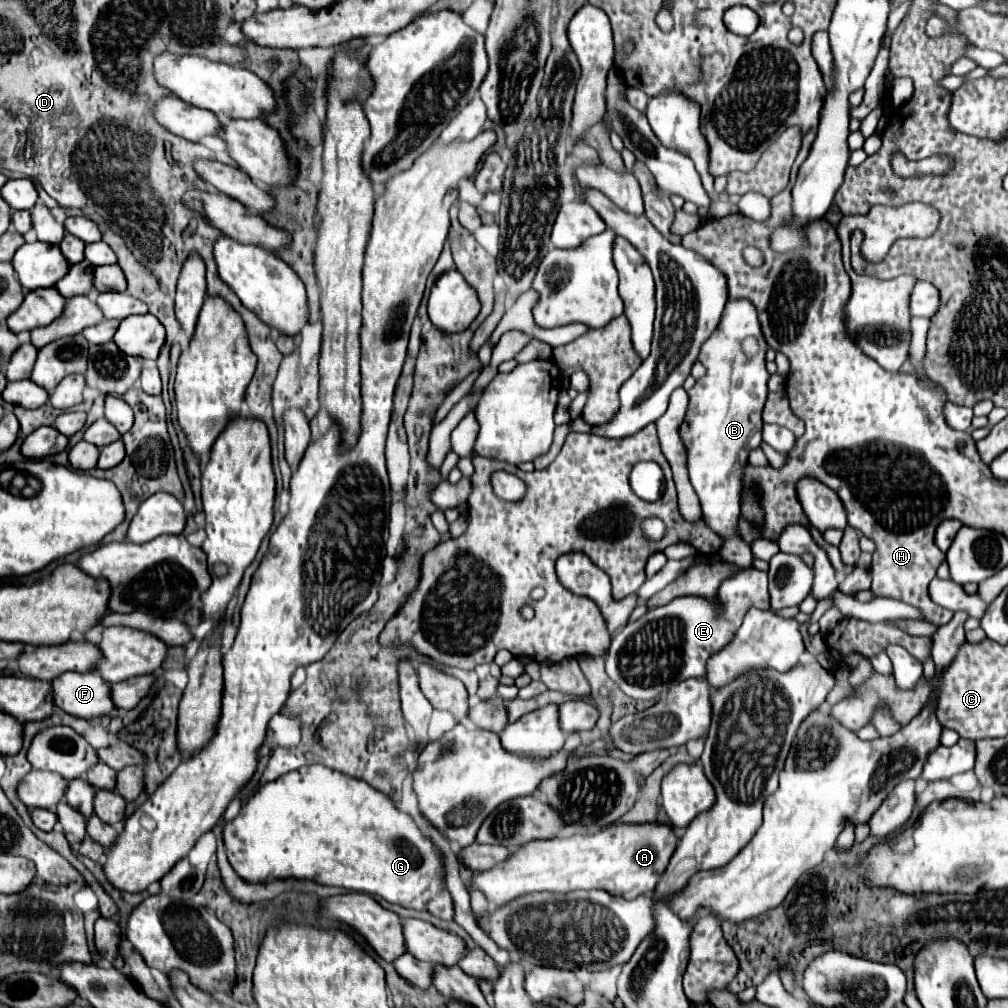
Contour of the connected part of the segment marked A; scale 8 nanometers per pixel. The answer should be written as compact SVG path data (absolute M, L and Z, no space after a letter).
M617 823L593 835L531 841L513 849L511 857L511 849L501 845L473 843L463 849L461 863L471 871L481 871L473 875L473 885L477 885L485 893L487 901L495 907L535 891L567 893L575 889L603 889L611 895L635 899L637 895L657 887L663 871L667 869L669 857L677 847L677 841L675 829L667 823Z

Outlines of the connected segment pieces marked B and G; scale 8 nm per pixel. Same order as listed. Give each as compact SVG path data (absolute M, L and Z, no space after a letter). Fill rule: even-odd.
M747 299L727 301L717 329L711 333L711 337L701 347L699 361L707 367L707 375L703 379L697 379L697 383L689 391L689 409L685 415L685 423L681 425L681 439L687 449L689 479L691 479L695 493L699 495L703 517L705 517L707 525L725 539L723 547L719 549L719 555L725 561L735 563L739 567L749 567L749 565L753 565L753 559L755 559L749 543L741 541L741 537L737 533L737 517L741 513L739 503L741 503L743 467L747 465L749 451L759 447L759 443L761 443L761 425L763 425L761 411L763 411L763 405L767 399L767 381L771 377L765 369L765 351L767 351L767 343L761 335L757 311L753 309L753 305ZM747 337L751 337L757 345L757 351L753 355L749 355L743 347Z
M305 765L277 781L265 783L223 829L227 857L233 869L249 883L265 883L269 879L303 877L321 885L343 887L349 891L379 895L389 903L415 911L427 911L433 917L451 921L455 907L445 887L443 857L427 839L409 813L399 811L393 801L361 779L333 771L325 765Z

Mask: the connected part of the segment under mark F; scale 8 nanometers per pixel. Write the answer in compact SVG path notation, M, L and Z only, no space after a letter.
M63 673L53 681L53 693L55 693L55 705L75 717L83 719L105 717L117 709L111 699L111 685L101 681L97 673Z

